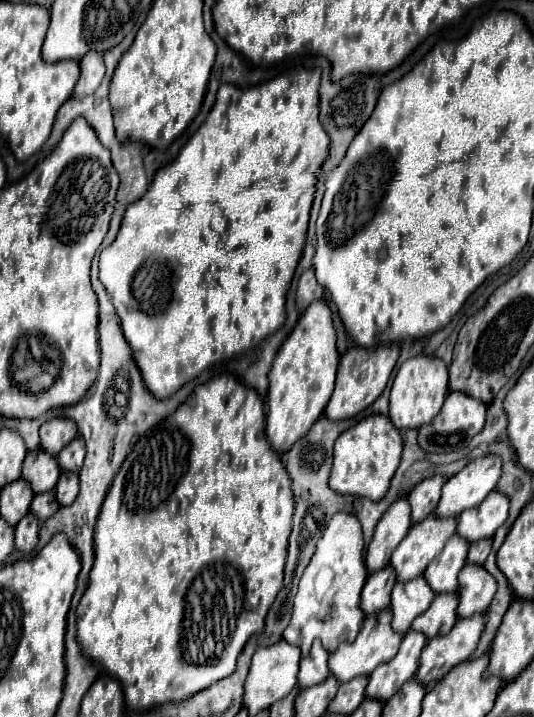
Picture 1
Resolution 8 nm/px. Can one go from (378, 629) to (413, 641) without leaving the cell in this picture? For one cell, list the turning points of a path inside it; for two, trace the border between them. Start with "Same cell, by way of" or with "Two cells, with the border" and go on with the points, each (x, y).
Two cells, with the border (368, 676), (379, 665), (387, 663), (387, 661), (391, 661), (395, 657), (399, 652), (404, 635)

